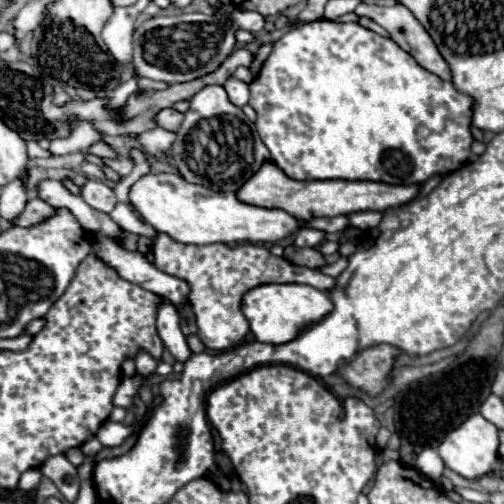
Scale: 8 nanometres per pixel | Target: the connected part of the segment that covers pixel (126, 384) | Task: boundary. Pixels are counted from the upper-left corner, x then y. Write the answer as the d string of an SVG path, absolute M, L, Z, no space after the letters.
M135 373L133 376L124 377L121 380L119 390L116 390L113 397L114 406L129 408L133 401L133 397L137 394L141 387L143 378Z

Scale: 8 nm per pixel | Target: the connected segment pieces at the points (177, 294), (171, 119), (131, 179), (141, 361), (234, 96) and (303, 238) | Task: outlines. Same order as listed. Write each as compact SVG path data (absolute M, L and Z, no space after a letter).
M105 236L95 238L91 242L91 248L93 248L93 254L99 256L99 260L103 260L107 266L115 268L115 272L123 280L129 280L129 282L133 282L133 284L137 284L153 294L167 298L177 308L181 302L187 300L189 286L183 280L157 270L145 258L143 252L125 250L121 244L117 244L115 240L105 238Z
M165 108L165 110L159 112L157 122L159 122L159 126L163 126L163 128L167 128L167 130L177 132L179 126L181 126L181 122L183 122L183 114L175 112L173 108Z
M133 148L131 150L131 158L133 158L133 172L125 178L121 178L121 182L115 186L115 196L119 202L127 202L127 194L119 194L119 192L127 192L127 188L131 184L135 184L141 176L145 176L149 170L151 170L151 164L149 164L149 156L139 150L139 148Z
M139 352L139 356L135 358L135 364L137 364L137 372L143 376L149 376L157 368L157 360L153 356L147 356L147 352Z
M229 78L223 88L225 88L225 92L229 94L229 100L231 100L235 106L243 108L243 106L247 104L250 94L249 84L245 84L245 82L237 80L237 78Z
M301 228L297 232L295 246L317 246L317 244L321 244L323 238L325 238L325 232L319 232L315 228Z

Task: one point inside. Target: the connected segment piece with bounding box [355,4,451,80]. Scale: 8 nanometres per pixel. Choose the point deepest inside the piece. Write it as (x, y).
(403, 27)

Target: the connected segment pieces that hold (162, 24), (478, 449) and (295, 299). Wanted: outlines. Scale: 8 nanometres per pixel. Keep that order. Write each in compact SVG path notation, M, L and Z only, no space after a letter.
M233 8L227 16L223 14L179 14L179 16L155 16L145 20L133 34L133 64L141 78L163 80L167 84L189 82L217 70L223 60L235 48L235 32L263 30L265 18L259 12L247 12Z
M477 412L475 416L469 416L459 428L447 432L447 436L443 436L443 440L437 446L437 452L443 458L447 468L455 470L457 474L461 474L465 478L477 478L477 476L485 476L489 470L493 470L495 462L499 460L497 448L499 448L497 428Z
M261 284L243 294L241 312L245 314L251 332L259 342L285 344L293 340L305 326L327 316L327 312L331 312L331 300L325 292L309 284Z

